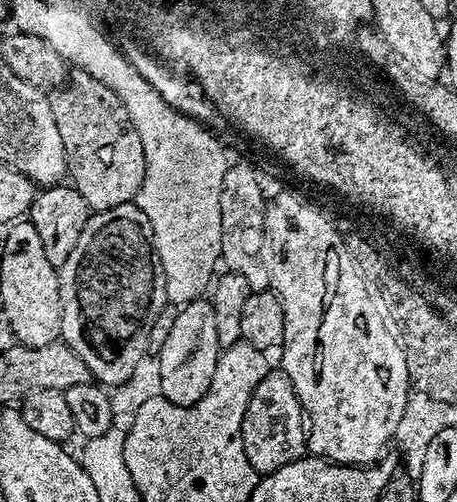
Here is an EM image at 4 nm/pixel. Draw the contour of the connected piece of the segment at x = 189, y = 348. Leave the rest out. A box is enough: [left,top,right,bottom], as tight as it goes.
[157,296,221,406]

